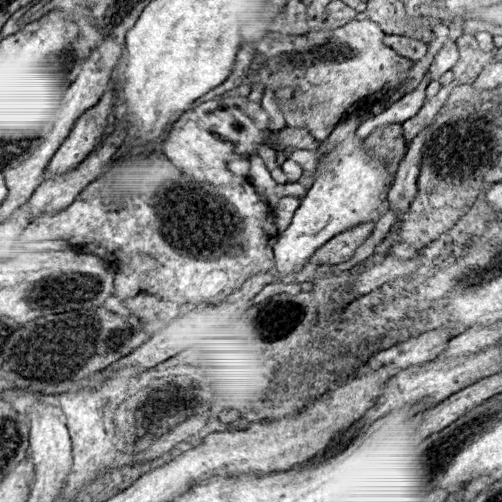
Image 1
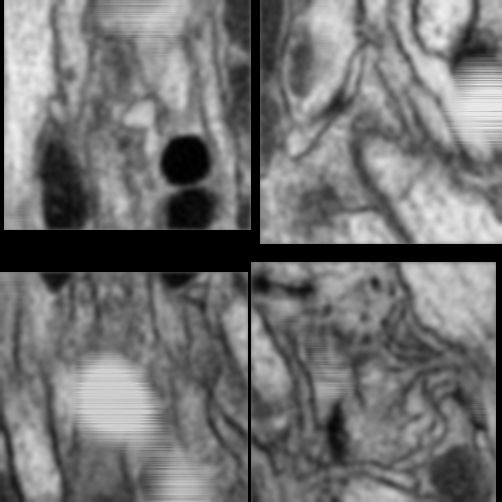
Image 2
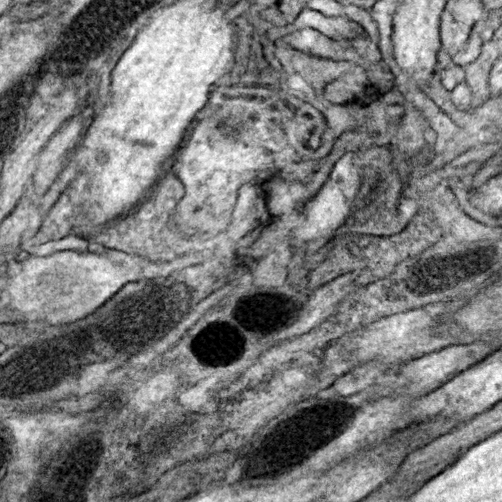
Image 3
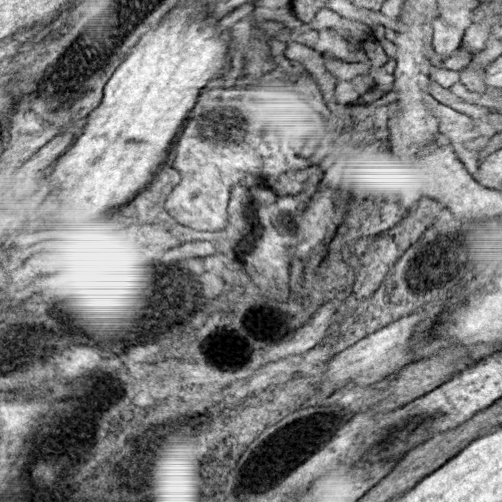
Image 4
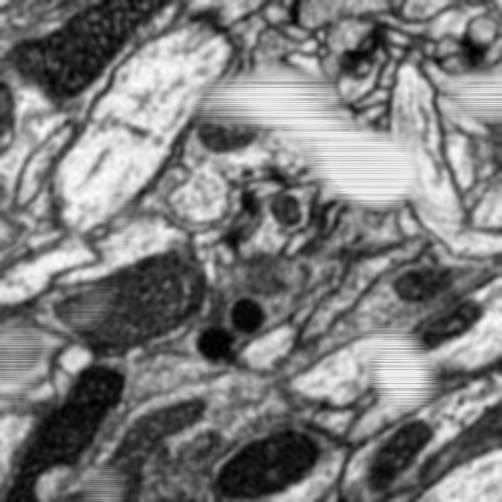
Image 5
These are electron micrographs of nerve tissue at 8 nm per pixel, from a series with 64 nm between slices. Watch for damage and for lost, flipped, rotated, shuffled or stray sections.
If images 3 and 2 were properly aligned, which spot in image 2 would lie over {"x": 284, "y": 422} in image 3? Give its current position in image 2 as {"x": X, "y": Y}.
{"x": 82, "y": 177}

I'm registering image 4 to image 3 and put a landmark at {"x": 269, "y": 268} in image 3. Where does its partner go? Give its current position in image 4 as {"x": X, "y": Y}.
{"x": 271, "y": 282}

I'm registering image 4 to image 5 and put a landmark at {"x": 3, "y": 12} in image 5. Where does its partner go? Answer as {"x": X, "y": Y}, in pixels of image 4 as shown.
{"x": 0, "y": 47}

